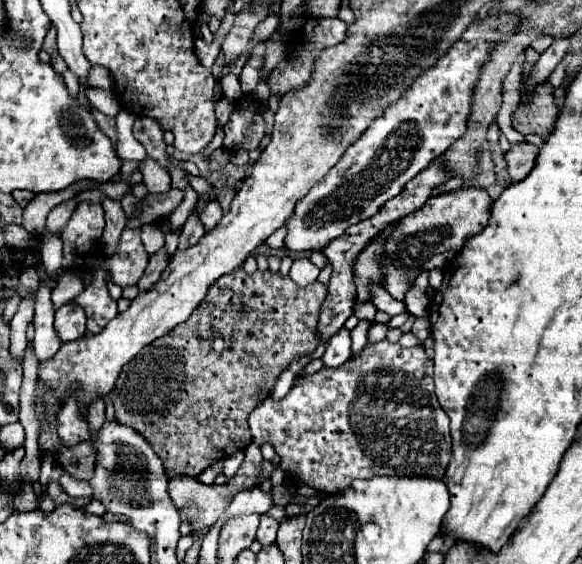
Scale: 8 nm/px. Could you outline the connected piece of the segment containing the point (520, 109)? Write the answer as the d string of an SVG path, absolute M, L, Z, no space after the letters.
M522 72L522 80L520 80L520 102L512 114L512 124L514 130L522 132L522 134L538 134L542 138L548 136L548 132L554 126L558 108L554 106L552 100L552 84L540 82L538 90L534 90L534 102L530 102L530 106L522 106L522 94L526 94L526 82L530 82L530 72Z

